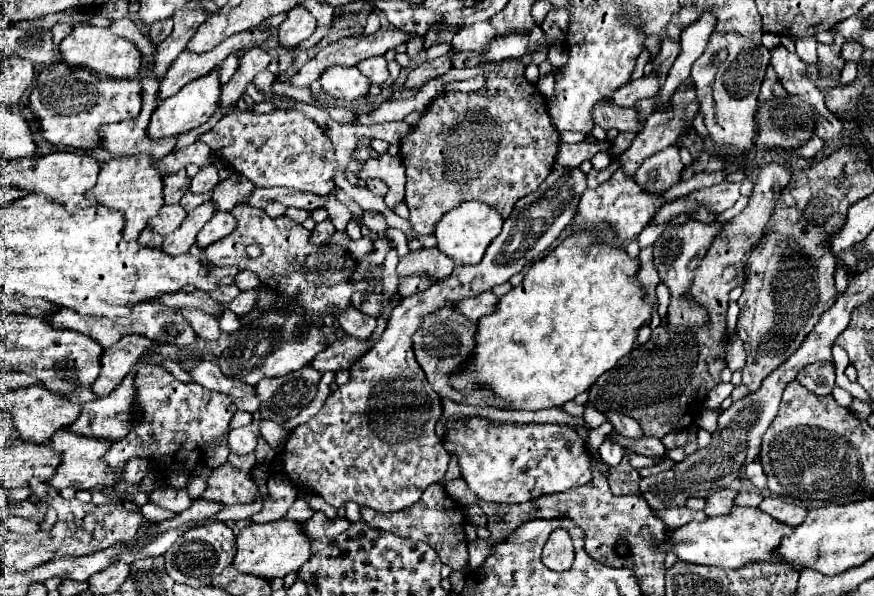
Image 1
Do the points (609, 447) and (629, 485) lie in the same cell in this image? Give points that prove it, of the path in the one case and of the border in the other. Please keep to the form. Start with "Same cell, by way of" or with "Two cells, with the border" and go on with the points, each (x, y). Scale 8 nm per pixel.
Two cells, with the border (609, 466), (617, 467), (625, 454)

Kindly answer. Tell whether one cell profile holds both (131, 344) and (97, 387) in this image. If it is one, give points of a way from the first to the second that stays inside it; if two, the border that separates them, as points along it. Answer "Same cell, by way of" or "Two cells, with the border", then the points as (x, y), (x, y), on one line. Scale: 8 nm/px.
Same cell, by way of (132, 358), (109, 384)

